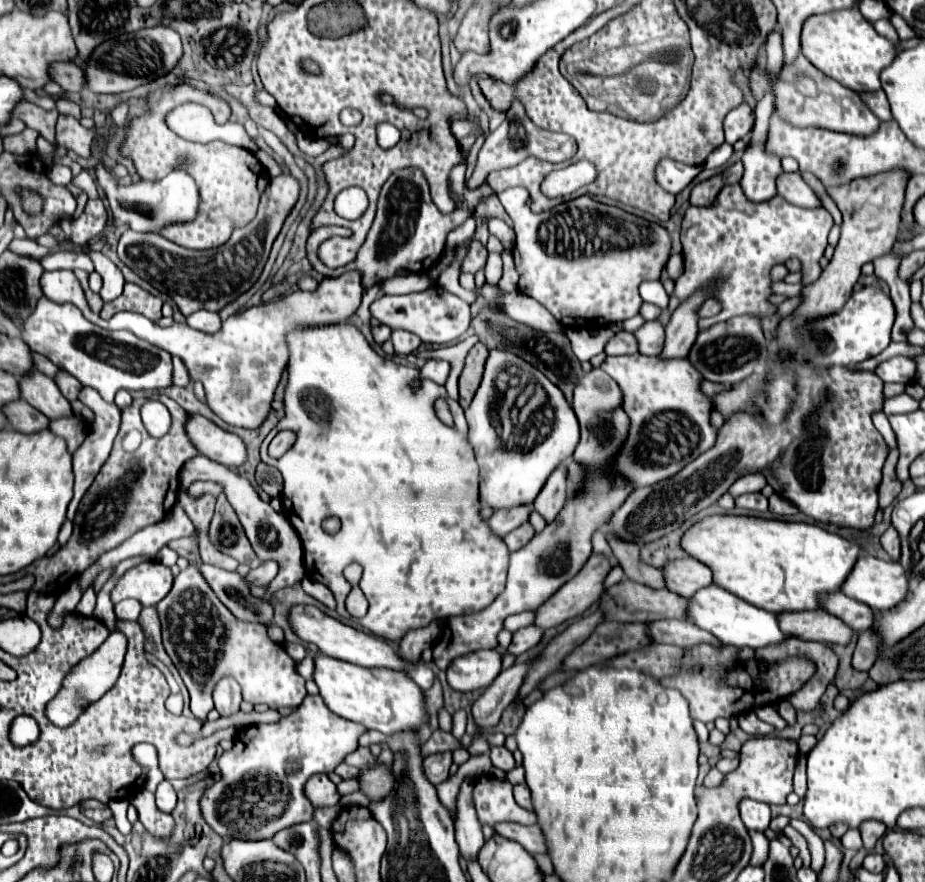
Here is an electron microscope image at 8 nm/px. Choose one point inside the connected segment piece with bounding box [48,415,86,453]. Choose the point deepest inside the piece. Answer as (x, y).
(71, 429)

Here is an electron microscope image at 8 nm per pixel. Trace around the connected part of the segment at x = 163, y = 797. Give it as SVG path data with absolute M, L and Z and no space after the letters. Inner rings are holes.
M166 779L158 783L158 789L156 789L156 805L164 813L172 813L172 809L176 807L176 791L172 789L172 785Z

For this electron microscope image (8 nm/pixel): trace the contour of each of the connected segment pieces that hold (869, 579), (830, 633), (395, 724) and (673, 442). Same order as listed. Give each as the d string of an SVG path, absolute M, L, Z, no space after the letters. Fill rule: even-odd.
M862 553L856 569L844 581L842 593L866 603L870 609L892 609L906 597L908 583L900 563Z
M822 609L778 613L776 617L780 617L780 627L784 633L804 641L846 645L852 637L852 629L848 625Z
M316 653L314 657L314 681L320 689L320 697L326 707L348 721L360 723L366 729L380 733L398 733L404 729L420 729L426 721L424 691L406 675L392 669L366 669L334 657Z
M624 355L624 357L606 357L602 363L602 369L620 385L624 397L622 397L622 409L630 417L628 427L628 441L622 445L620 453L616 453L616 473L624 473L628 481L632 481L632 487L642 485L656 485L656 481L664 481L668 477L674 477L684 465L692 463L700 453L708 451L716 443L718 429L710 423L710 411L712 411L712 399L700 391L700 383L704 377L692 369L690 361L684 359L662 359L662 357L644 357L644 355ZM658 457L664 457L664 463L656 463Z

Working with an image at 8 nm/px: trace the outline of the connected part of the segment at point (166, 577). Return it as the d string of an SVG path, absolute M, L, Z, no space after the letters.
M156 560L144 561L122 575L111 591L111 601L115 605L131 598L142 603L142 607L152 607L168 595L172 581L174 575L166 565Z

